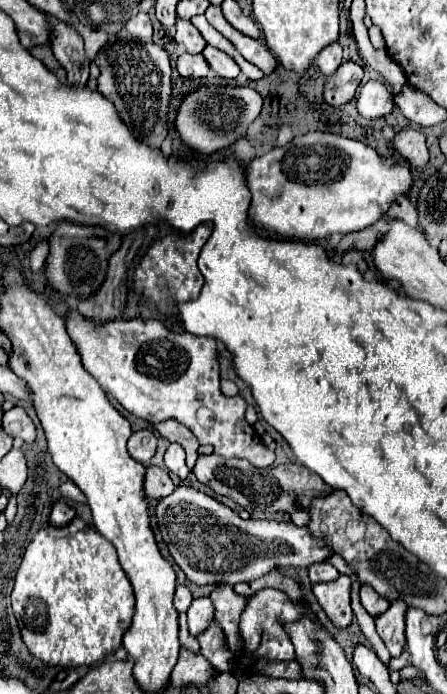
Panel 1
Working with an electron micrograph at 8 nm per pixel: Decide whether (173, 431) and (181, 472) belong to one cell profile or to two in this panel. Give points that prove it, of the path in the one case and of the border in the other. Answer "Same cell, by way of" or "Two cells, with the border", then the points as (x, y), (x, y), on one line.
Two cells, with the border (171, 443), (180, 444), (180, 446), (184, 448), (186, 453), (185, 461), (187, 462), (188, 468), (191, 471)

